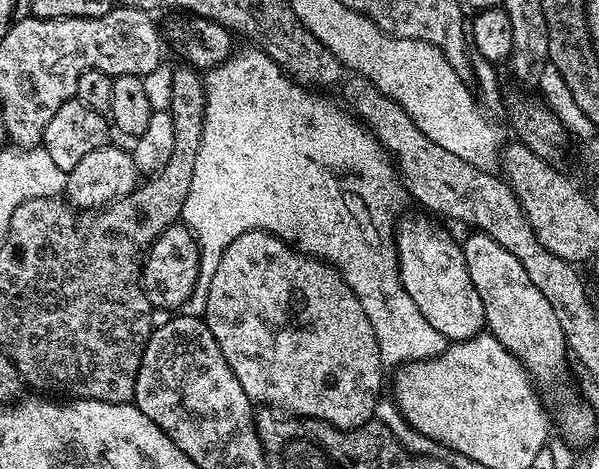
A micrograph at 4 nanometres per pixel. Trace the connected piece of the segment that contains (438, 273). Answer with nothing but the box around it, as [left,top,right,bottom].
[397,214,487,342]

